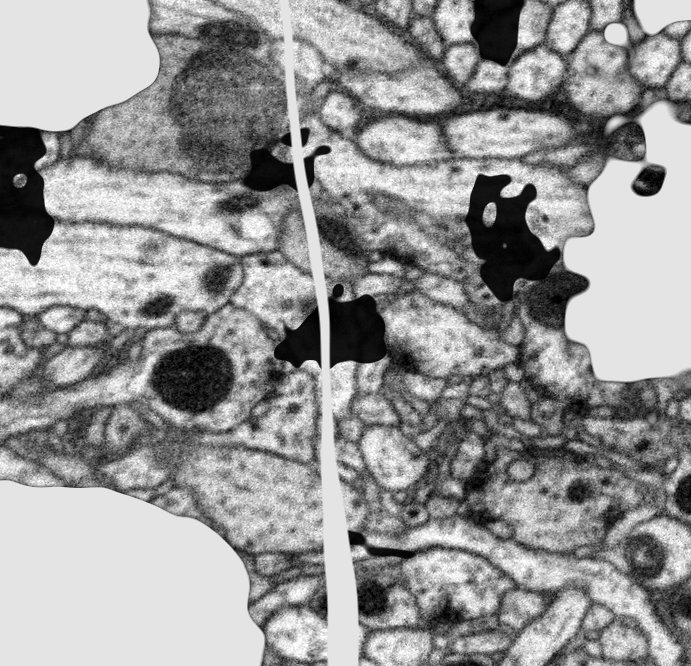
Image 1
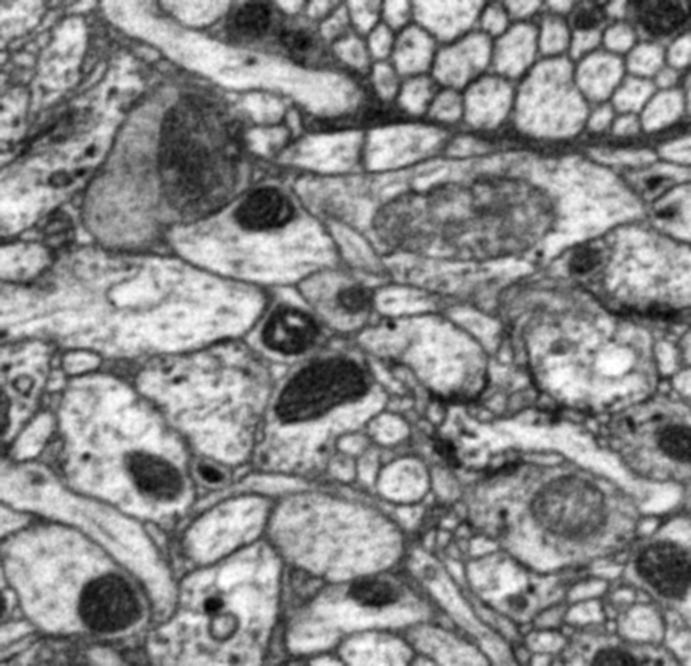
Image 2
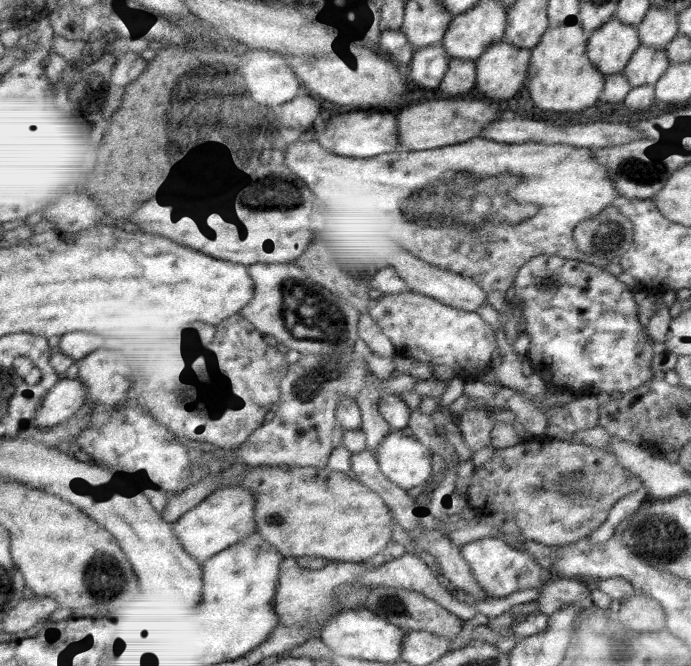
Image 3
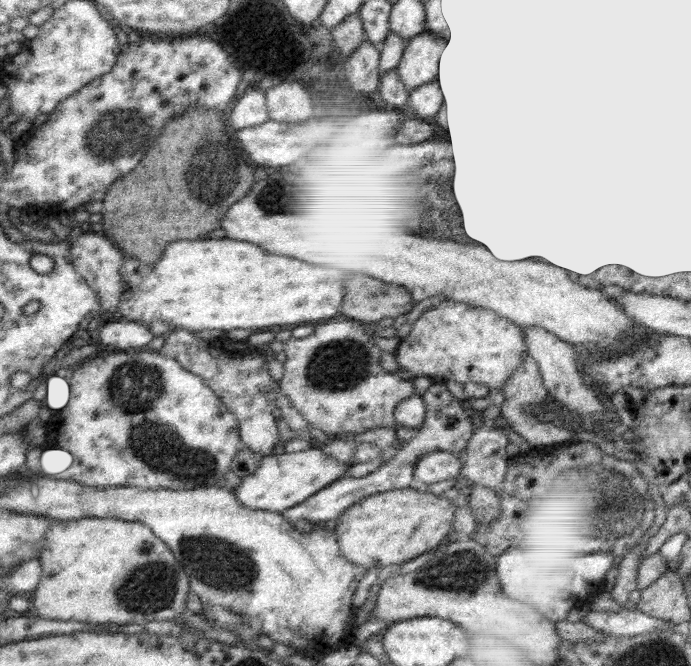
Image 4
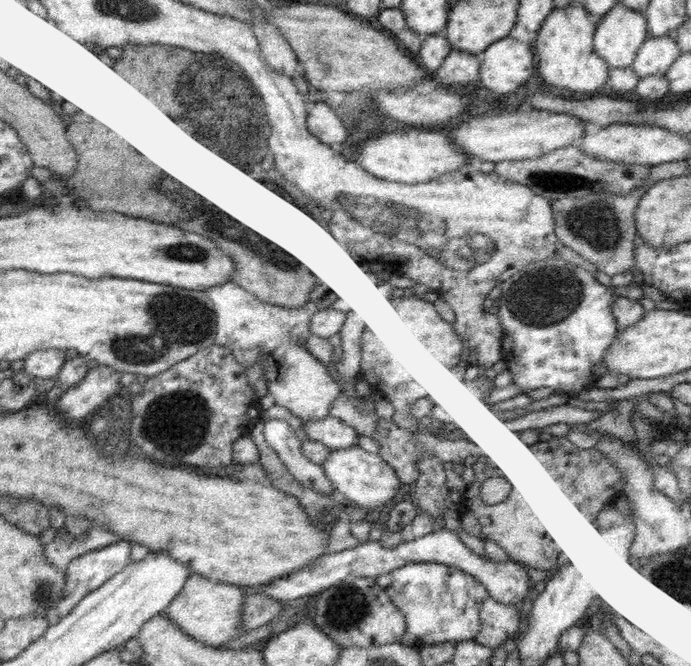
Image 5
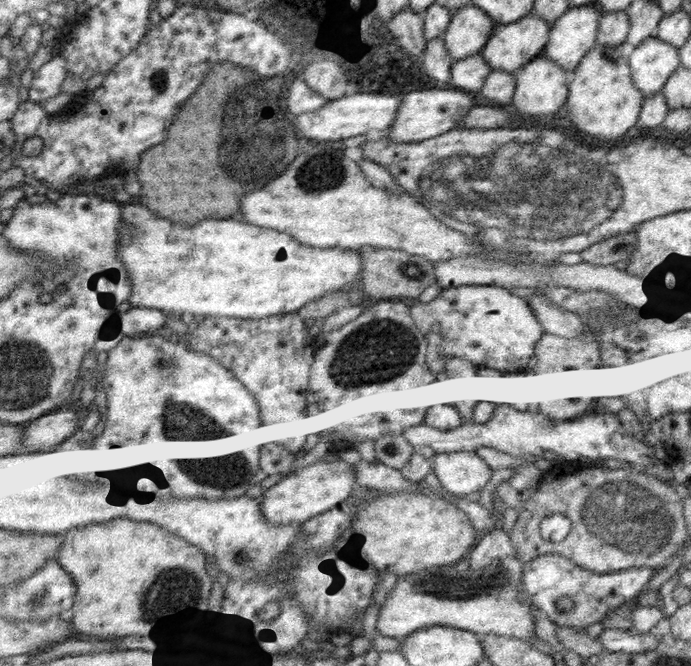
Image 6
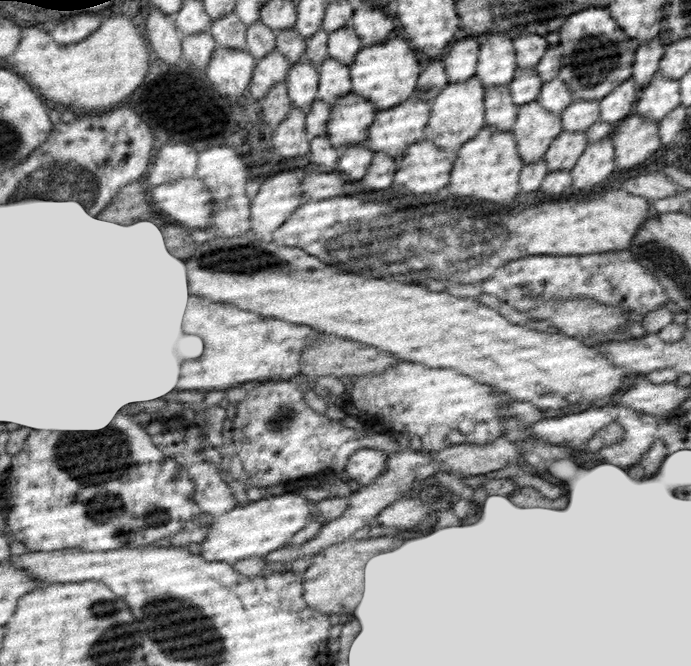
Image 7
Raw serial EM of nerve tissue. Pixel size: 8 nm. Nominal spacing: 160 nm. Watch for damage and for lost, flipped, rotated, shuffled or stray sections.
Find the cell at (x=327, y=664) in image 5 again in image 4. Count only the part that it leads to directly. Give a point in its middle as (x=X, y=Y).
(x=421, y=644)

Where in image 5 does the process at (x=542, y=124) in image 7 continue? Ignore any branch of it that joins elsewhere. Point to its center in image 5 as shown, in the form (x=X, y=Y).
(x=617, y=36)

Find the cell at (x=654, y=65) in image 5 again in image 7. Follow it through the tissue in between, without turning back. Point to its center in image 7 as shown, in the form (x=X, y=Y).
(x=562, y=154)

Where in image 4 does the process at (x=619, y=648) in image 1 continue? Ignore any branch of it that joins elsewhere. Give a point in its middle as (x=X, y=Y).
(x=664, y=600)

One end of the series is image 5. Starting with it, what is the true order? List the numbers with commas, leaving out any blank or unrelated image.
5, 1, 3, 2, 6, 4, 7

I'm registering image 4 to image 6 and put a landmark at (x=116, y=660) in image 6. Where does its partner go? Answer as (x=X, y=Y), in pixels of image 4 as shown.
(x=78, y=645)

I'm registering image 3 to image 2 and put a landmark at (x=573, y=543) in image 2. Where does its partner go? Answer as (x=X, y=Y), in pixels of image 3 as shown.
(x=583, y=525)

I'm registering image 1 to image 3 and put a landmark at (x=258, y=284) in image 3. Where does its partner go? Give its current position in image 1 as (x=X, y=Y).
(x=258, y=277)

